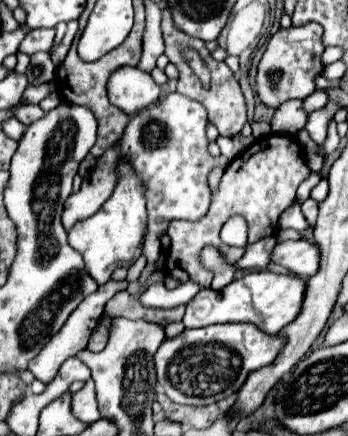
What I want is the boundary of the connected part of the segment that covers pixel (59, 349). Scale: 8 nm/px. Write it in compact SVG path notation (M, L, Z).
M109 280L107 284L103 284L103 286L99 286L99 290L97 292L93 292L93 294L89 294L79 306L77 306L77 310L67 318L67 322L65 322L65 326L53 336L53 340L49 340L49 344L45 344L45 348L29 362L29 370L35 374L35 378L37 380L41 380L41 382L45 382L45 384L49 384L53 378L55 378L55 374L57 374L57 370L61 368L61 364L67 360L67 358L71 358L71 356L75 356L77 352L81 352L81 350L85 350L87 348L87 342L89 342L89 336L91 336L91 332L93 332L93 328L97 326L97 322L99 322L99 318L103 316L103 308L105 308L105 304L119 292L119 290L125 290L127 288L127 280L123 280L123 282L115 282L115 280Z

